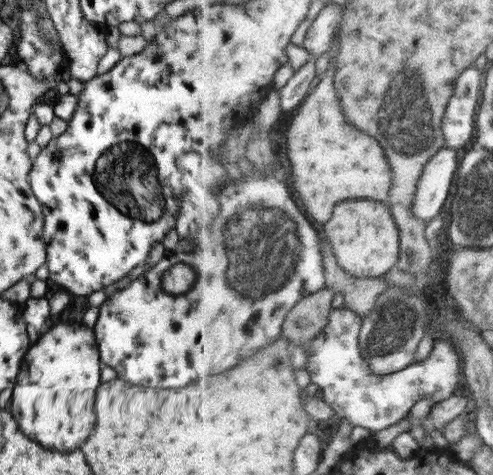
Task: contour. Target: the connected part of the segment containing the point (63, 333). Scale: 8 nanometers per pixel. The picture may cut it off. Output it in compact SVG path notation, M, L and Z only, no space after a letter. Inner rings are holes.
M55 324L45 334L39 335L27 349L7 404L9 414L15 419L19 430L43 448L72 451L89 436L93 428L93 400L99 379L99 357L92 328L83 324Z

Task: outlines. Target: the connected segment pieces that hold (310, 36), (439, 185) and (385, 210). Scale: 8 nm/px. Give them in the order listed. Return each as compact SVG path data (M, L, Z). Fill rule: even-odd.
M331 1L319 12L304 36L303 46L311 56L319 58L325 52L330 53L335 30L343 18L343 7Z
M446 146L431 158L426 174L418 182L417 194L412 204L413 214L417 218L428 223L441 214L451 194L453 180L457 178L460 162L457 152Z
M349 200L335 208L335 218L327 222L324 234L339 264L353 277L378 277L400 262L401 237L391 208L384 201Z

